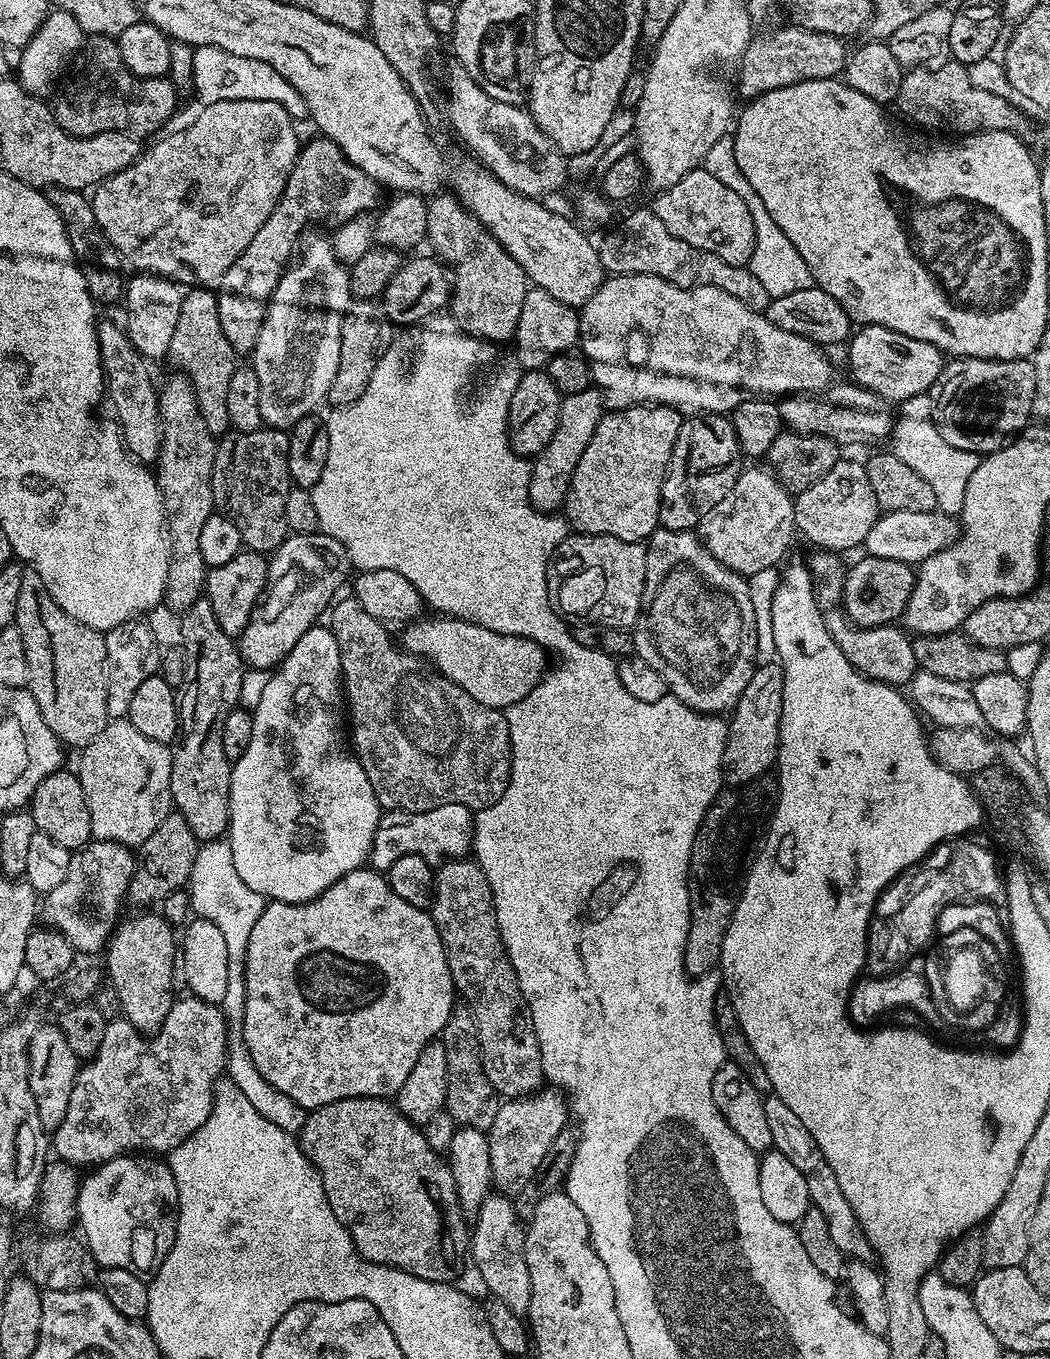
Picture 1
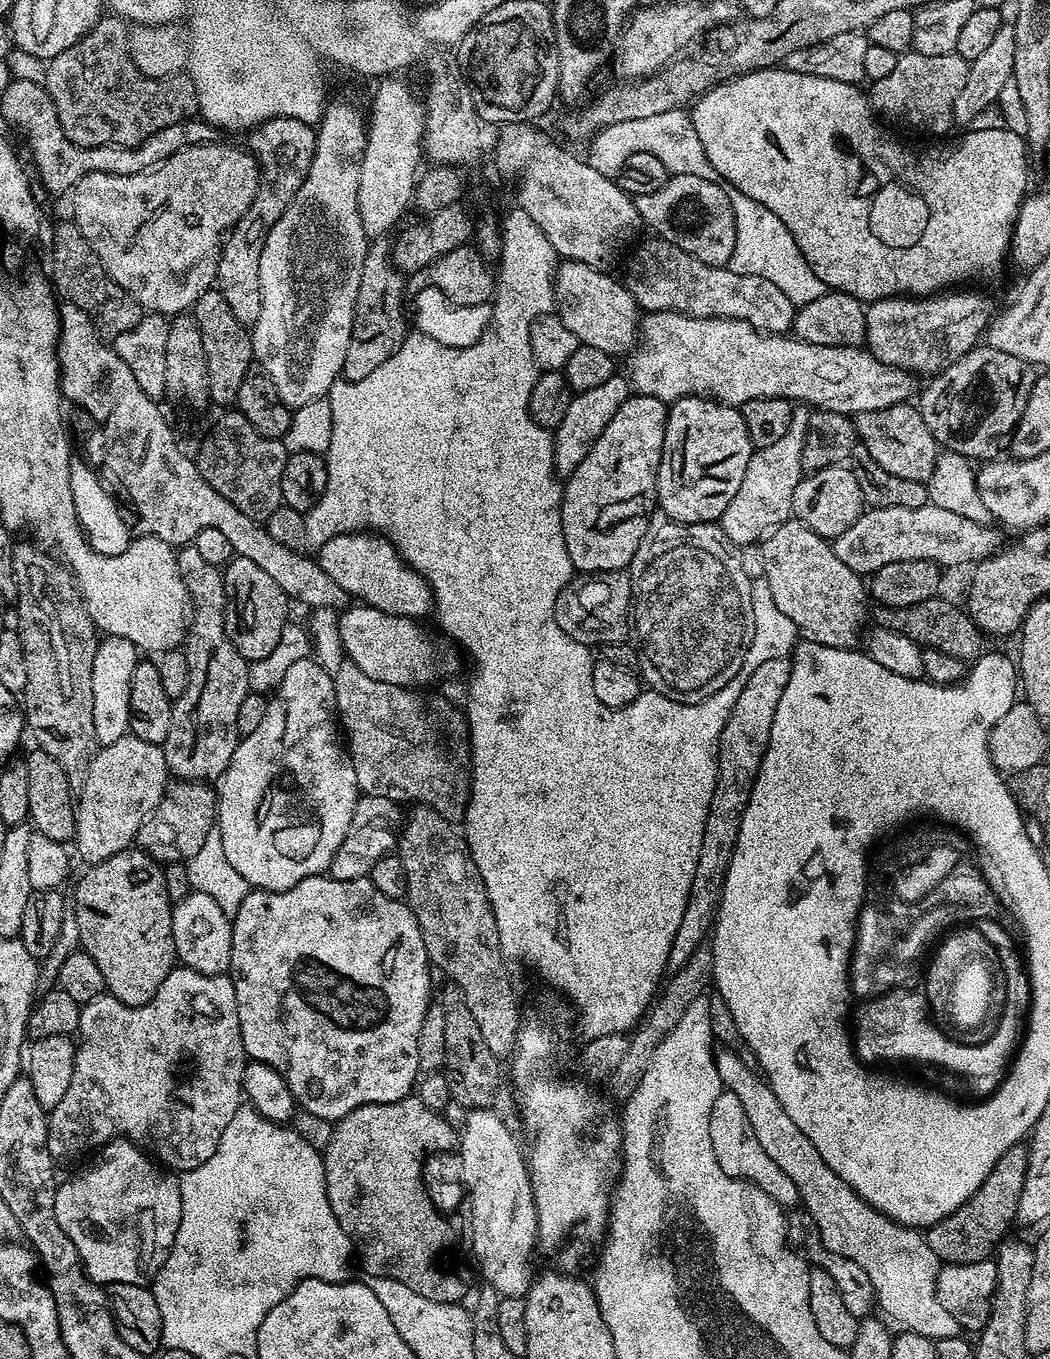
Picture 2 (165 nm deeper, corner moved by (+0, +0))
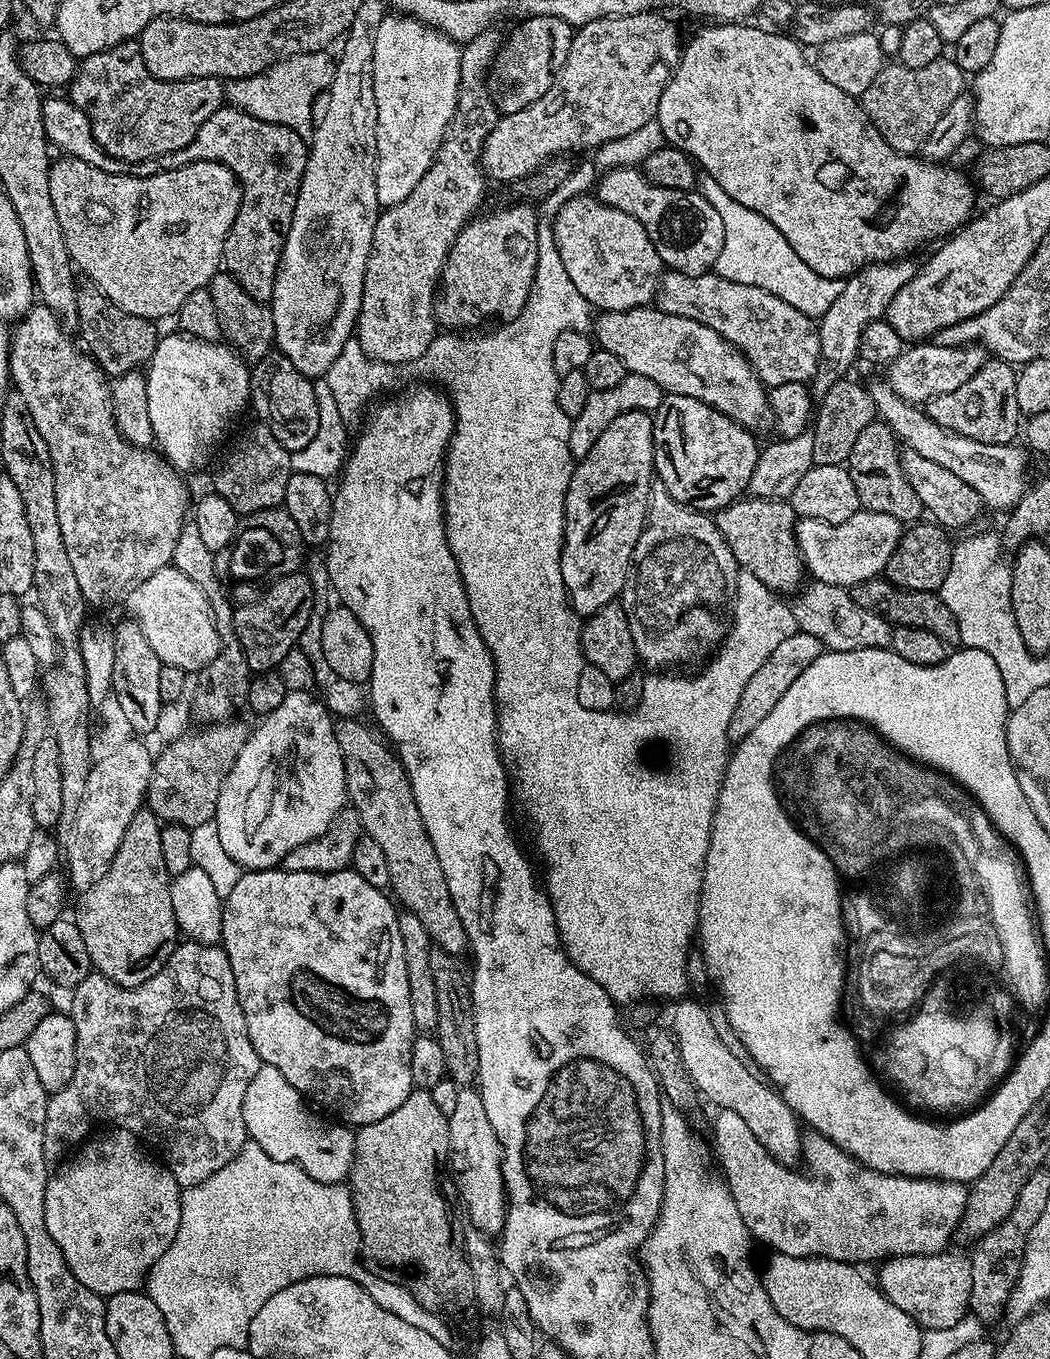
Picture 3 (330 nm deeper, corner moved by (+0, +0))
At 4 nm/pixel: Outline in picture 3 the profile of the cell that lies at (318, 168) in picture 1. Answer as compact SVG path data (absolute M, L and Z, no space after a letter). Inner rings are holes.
M60 94L49 95L44 100L42 106L42 126L46 130L46 138L53 149L57 148L57 153L73 156L76 160L86 162L106 174L118 174L119 176L133 176L134 178L146 178L150 174L158 174L166 170L174 170L186 166L190 162L218 162L225 164L230 171L235 174L240 183L240 209L234 218L234 226L230 226L228 236L224 239L224 255L222 264L226 271L236 279L238 286L250 294L250 298L271 301L274 282L276 281L276 271L280 265L280 255L286 242L286 234L290 230L290 222L294 218L294 202L298 198L298 190L302 182L302 174L306 170L308 161L309 145L305 137L298 135L292 128L287 128L274 122L266 122L254 118L248 112L243 112L241 108L235 106L222 106L198 126L198 134L182 150L174 150L170 154L155 156L142 162L126 162L106 154L102 146L94 138L94 130L90 130L90 118L74 106L74 102Z

